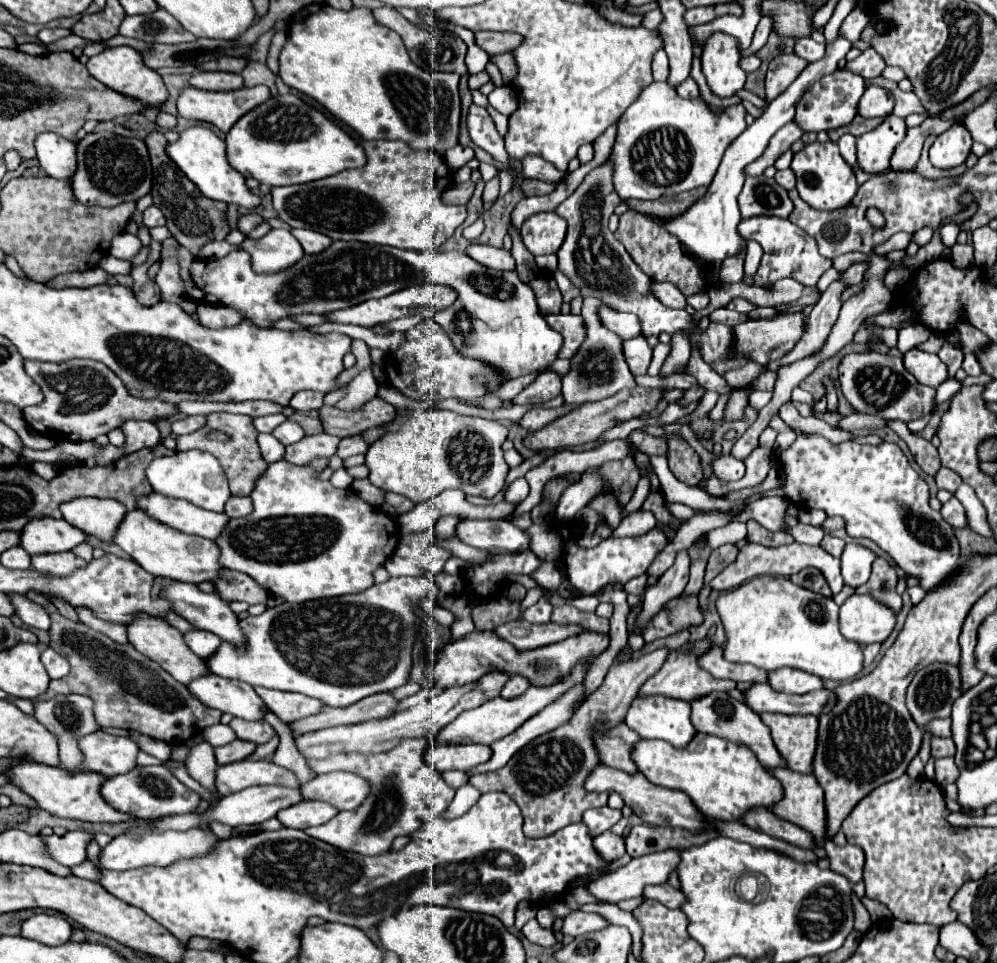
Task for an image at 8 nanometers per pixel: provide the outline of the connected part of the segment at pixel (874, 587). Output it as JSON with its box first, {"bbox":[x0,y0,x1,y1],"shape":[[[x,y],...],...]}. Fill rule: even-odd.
{"bbox":[856,558,902,614],"shape":[[[876,558],[872,564],[870,580],[862,588],[856,588],[856,592],[872,596],[874,600],[892,608],[898,614],[902,610],[902,596],[896,592],[896,582],[896,566],[890,566],[890,562],[884,558]]]}

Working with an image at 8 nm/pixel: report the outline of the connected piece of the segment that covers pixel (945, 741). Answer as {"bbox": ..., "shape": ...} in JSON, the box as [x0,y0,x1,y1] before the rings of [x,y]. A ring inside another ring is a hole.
{"bbox":[932,738,956,758],"shape":[[[932,738],[932,756],[934,758],[946,758],[954,754],[956,754],[956,746],[952,738]]]}

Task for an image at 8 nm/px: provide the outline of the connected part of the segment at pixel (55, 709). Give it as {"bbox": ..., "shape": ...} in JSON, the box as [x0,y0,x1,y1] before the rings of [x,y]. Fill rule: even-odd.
{"bbox":[34,694,100,772],"shape":[[[70,694],[70,696],[56,696],[48,702],[40,702],[34,706],[34,716],[40,724],[44,724],[48,728],[48,732],[52,732],[58,740],[58,758],[60,758],[60,766],[66,768],[68,772],[80,770],[84,764],[84,754],[80,754],[78,748],[78,738],[82,738],[84,734],[91,734],[100,730],[98,722],[94,720],[92,714],[92,700],[88,700],[86,696],[78,696],[78,694]]]}

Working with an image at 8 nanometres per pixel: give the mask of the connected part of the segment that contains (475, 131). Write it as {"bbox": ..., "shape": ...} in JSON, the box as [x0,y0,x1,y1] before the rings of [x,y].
{"bbox":[468,104,518,174],"shape":[[[476,104],[470,106],[470,110],[468,110],[468,132],[470,132],[470,138],[474,140],[476,146],[490,152],[494,156],[494,160],[502,162],[508,168],[508,172],[518,174],[515,171],[512,158],[504,150],[504,140],[498,134],[498,130],[494,128],[494,122],[492,122],[490,114],[486,112],[486,108],[478,108]]]}

